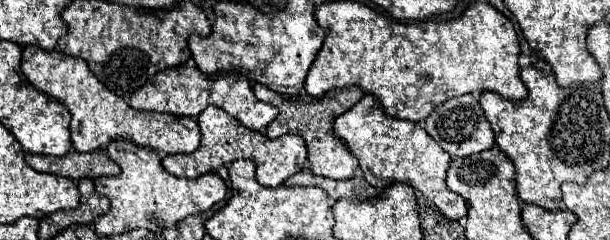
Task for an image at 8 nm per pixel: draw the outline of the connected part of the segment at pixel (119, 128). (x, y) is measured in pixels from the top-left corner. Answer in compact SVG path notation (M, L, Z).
M28 45L22 51L22 73L38 91L56 101L62 101L62 105L68 107L72 115L72 145L78 153L90 153L108 147L110 141L114 141L116 137L134 141L140 147L148 147L166 155L192 153L200 145L200 127L196 119L142 113L132 109L124 99L108 91L80 57L70 57L60 51L44 51L38 45Z

